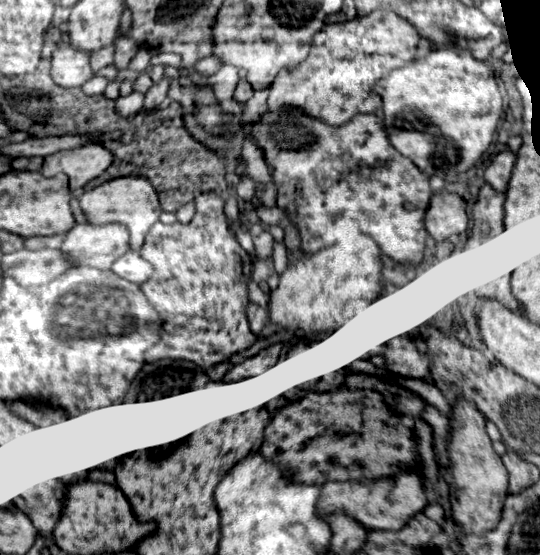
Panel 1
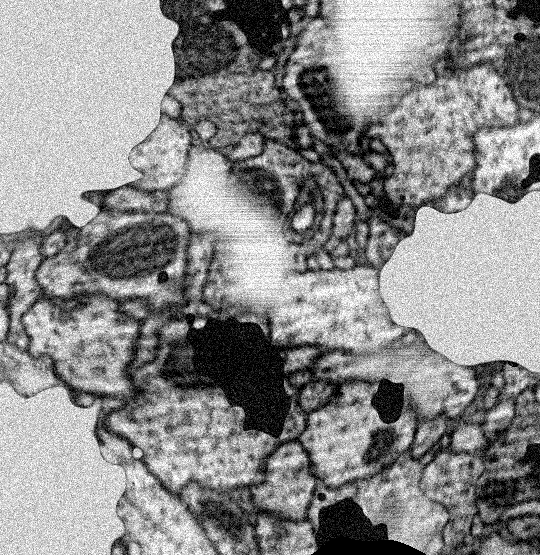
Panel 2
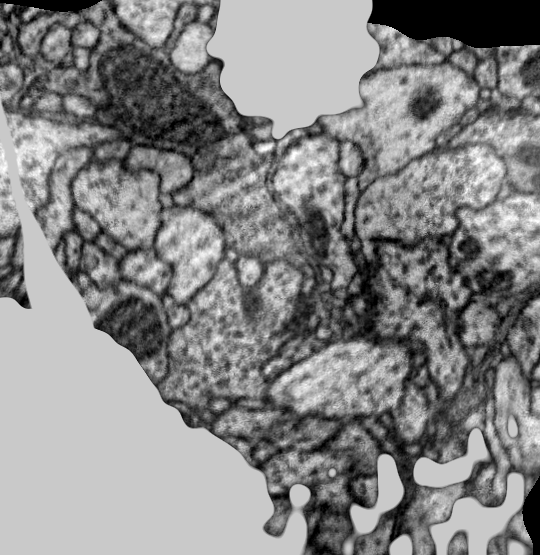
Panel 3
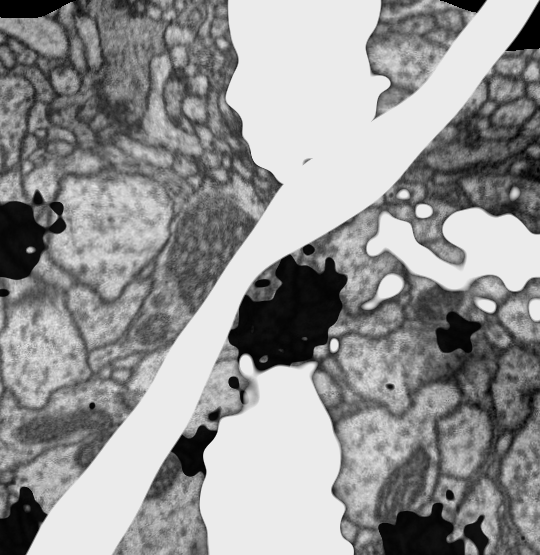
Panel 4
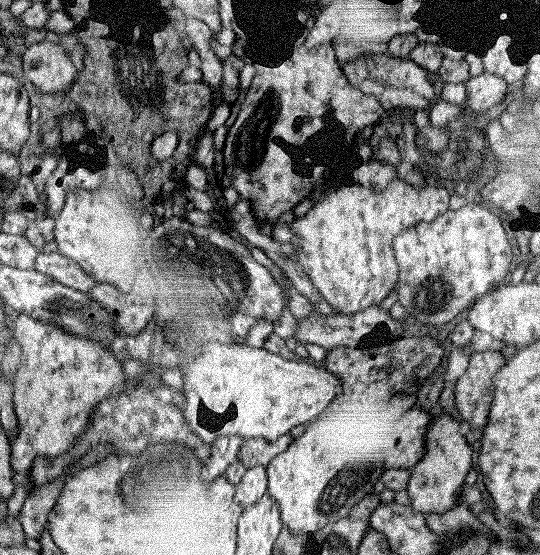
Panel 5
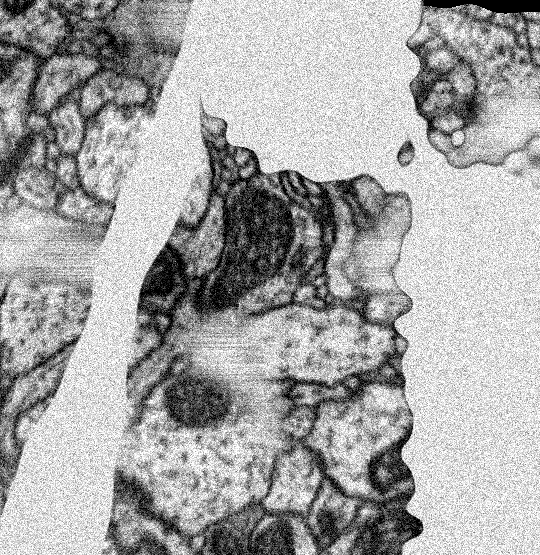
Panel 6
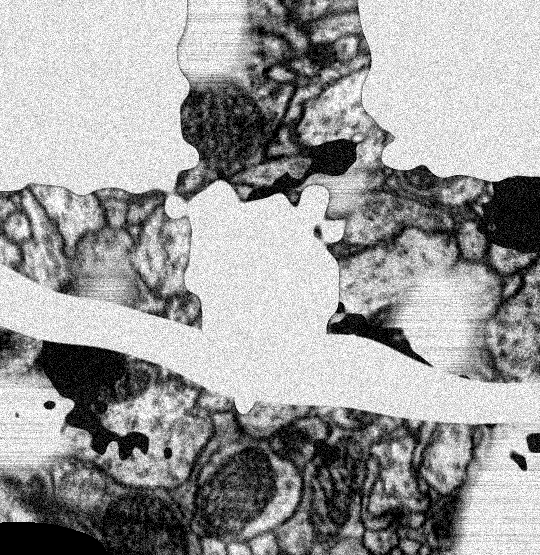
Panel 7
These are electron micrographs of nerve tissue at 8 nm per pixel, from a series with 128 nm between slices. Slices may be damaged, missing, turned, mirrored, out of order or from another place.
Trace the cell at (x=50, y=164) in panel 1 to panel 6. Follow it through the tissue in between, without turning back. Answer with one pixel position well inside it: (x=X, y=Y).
(x=107, y=86)

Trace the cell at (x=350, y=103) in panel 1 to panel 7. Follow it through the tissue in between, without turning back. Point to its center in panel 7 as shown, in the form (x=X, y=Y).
(x=346, y=125)

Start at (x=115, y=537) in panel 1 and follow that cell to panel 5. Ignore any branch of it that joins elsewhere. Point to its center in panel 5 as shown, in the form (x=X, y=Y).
(x=59, y=382)

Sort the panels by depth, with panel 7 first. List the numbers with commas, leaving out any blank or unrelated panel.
7, 4, 5, 6, 2, 3, 1

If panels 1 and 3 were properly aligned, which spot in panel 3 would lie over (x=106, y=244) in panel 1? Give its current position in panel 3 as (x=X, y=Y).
(x=171, y=269)

